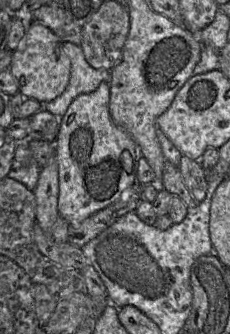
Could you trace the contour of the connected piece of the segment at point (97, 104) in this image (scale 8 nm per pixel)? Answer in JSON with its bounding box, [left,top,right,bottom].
[55,82,136,225]

